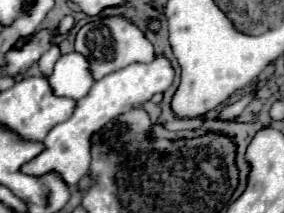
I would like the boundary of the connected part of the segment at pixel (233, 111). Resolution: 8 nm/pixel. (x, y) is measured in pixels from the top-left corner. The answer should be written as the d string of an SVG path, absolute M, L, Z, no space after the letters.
M248 94L246 98L242 98L242 100L238 100L238 102L230 104L230 106L226 106L226 108L220 112L220 118L236 118L236 116L240 116L242 110L244 110L254 98L254 94Z

